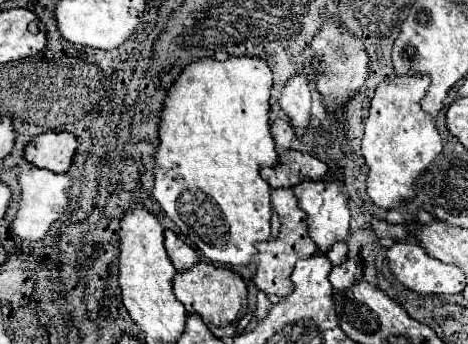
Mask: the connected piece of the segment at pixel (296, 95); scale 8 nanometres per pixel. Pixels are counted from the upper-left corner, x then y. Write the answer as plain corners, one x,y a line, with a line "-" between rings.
294,76
286,82
282,96
280,96
280,106
282,110
290,116
296,136
300,142
304,142
304,136
310,130
310,86
306,78

